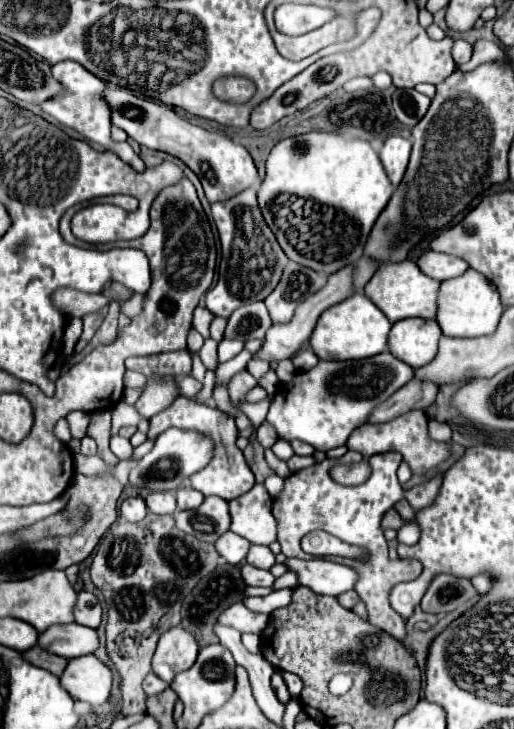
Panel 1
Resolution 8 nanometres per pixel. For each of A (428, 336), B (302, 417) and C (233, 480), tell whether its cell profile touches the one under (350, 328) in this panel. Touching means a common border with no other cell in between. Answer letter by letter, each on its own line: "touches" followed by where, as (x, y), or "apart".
A: touches (387, 336)
B: touches (352, 359)
C: apart

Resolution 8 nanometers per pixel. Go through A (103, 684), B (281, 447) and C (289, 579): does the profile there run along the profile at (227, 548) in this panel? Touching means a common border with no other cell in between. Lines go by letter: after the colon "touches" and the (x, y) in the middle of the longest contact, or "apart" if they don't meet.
A: apart
B: apart
C: apart

